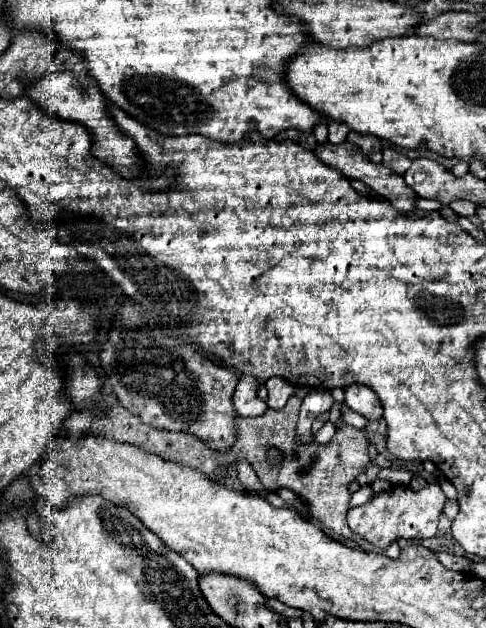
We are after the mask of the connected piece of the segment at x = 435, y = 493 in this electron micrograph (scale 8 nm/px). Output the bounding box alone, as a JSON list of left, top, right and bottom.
[347,484,445,548]

